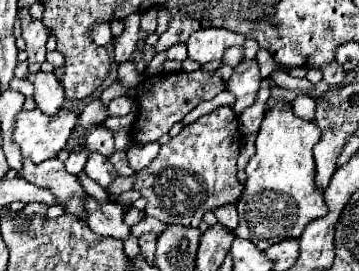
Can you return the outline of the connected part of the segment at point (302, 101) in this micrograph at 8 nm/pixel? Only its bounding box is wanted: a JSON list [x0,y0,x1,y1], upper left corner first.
[293,94,315,120]

